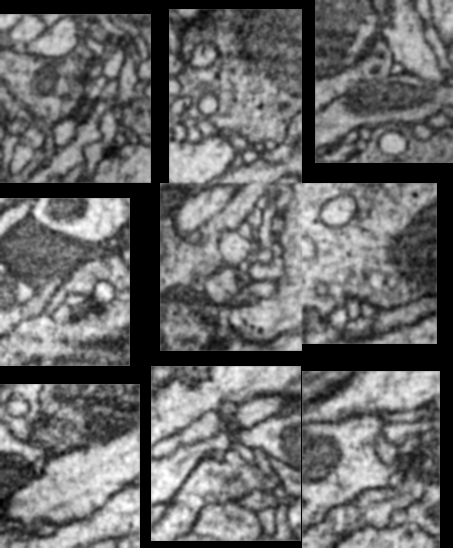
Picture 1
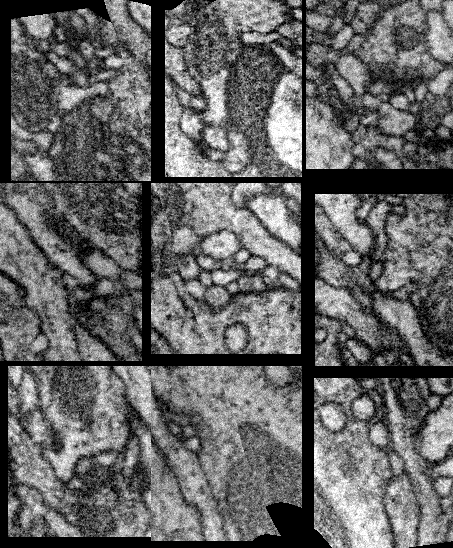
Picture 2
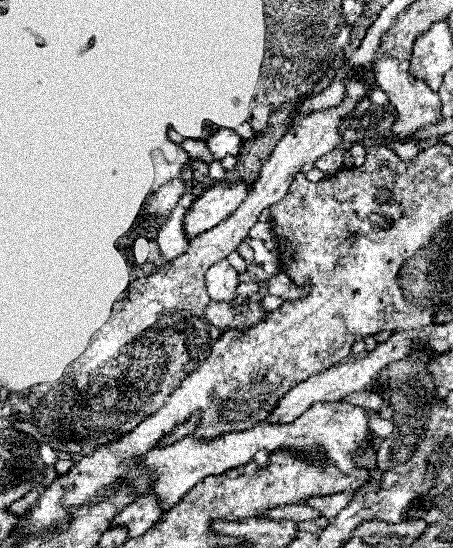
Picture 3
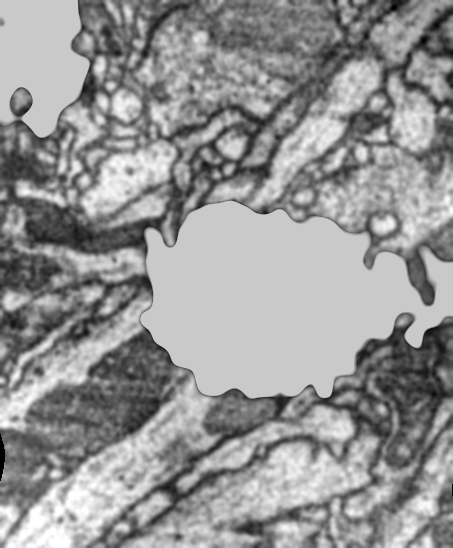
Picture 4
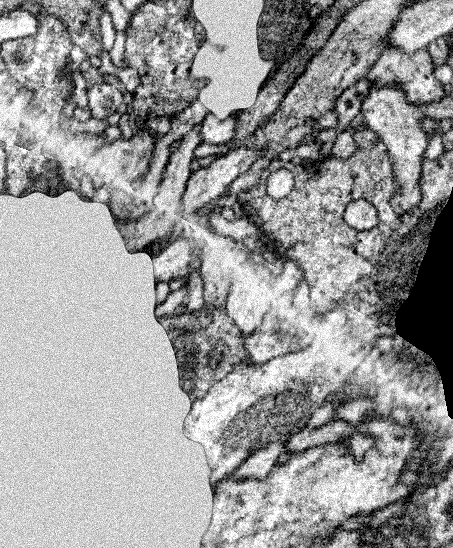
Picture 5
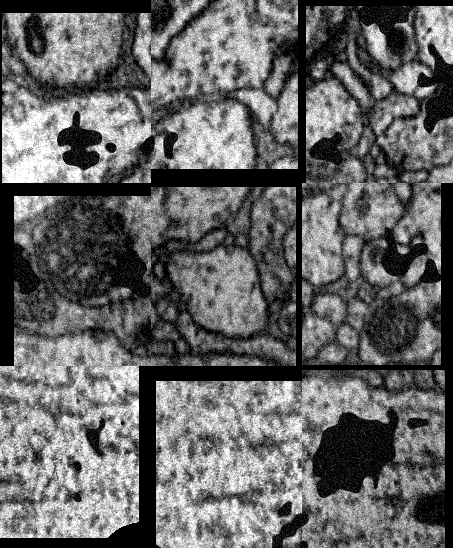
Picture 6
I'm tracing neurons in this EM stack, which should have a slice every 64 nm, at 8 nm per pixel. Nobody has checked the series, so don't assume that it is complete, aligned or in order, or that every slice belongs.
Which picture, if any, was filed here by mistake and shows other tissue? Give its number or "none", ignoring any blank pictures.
6

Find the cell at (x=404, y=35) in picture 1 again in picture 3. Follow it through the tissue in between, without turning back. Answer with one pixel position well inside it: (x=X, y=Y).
(x=416, y=105)

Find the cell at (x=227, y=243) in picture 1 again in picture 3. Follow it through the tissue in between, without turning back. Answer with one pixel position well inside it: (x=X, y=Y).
(x=222, y=280)

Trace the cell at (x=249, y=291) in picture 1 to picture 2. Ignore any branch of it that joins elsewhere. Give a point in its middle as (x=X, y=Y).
(x=196, y=289)

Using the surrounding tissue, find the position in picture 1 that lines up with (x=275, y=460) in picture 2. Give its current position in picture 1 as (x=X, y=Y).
(x=424, y=227)

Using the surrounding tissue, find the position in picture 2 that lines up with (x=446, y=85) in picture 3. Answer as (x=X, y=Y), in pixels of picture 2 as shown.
(x=451, y=463)

